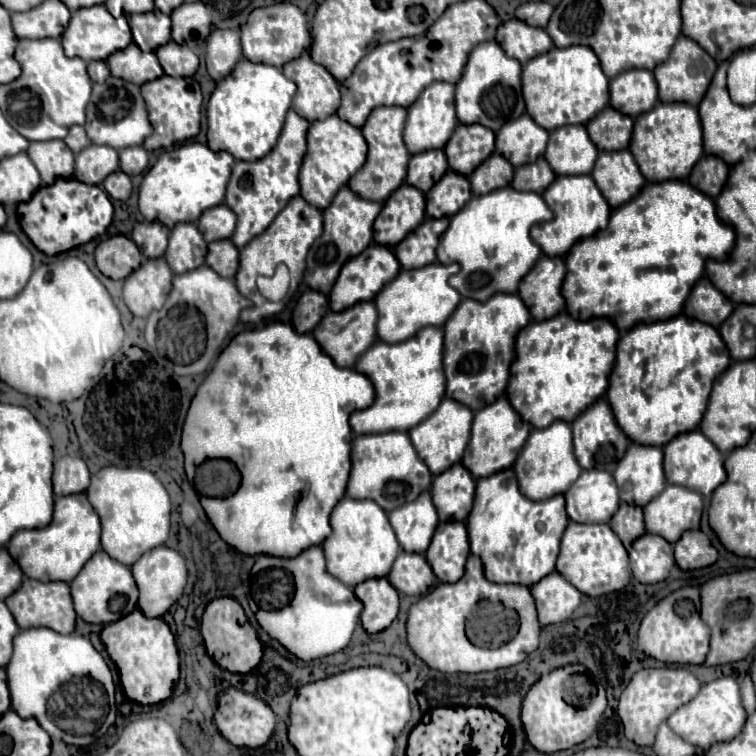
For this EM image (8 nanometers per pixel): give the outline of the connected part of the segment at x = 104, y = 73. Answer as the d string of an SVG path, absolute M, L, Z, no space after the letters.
M89 62L87 72L89 72L91 80L97 82L97 84L103 84L109 78L109 68L107 68L105 62Z

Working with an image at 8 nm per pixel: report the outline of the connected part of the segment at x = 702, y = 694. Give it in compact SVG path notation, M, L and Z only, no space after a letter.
M723 676L715 682L705 684L691 702L683 704L675 714L669 716L667 724L671 726L671 730L675 734L679 734L689 744L707 750L713 744L733 740L743 730L745 718L747 718L747 714L745 714L743 704L741 704L739 684L731 676Z

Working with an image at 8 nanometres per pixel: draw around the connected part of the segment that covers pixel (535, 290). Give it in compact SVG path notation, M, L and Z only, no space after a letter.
M541 256L535 268L521 280L519 296L527 304L533 320L547 320L565 308L561 286L565 278L565 262L561 258Z

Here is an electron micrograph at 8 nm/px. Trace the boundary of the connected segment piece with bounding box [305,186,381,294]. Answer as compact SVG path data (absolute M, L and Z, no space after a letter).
M343 186L335 194L335 200L331 202L331 206L323 210L323 220L325 220L323 234L313 242L313 246L309 250L309 256L307 256L305 282L309 284L309 288L319 290L323 294L331 292L343 264L349 258L363 252L371 244L371 228L373 228L373 220L377 218L379 212L381 212L379 202L361 200L355 192L351 192L349 186Z

